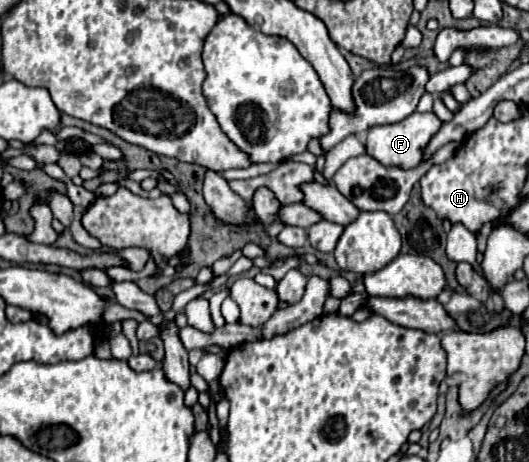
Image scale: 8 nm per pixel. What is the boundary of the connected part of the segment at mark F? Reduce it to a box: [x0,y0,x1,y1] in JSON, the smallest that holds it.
[365,112,441,170]

